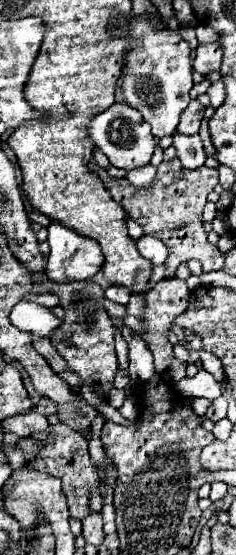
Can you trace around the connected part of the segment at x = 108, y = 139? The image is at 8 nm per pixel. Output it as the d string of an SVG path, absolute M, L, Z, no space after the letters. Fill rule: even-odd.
M114 102L108 110L94 116L88 126L88 134L90 134L90 140L96 144L96 148L100 148L110 158L110 164L116 168L132 170L132 168L144 166L150 162L154 154L156 142L150 132L150 126L142 120L142 114L136 108L130 108L124 102Z

